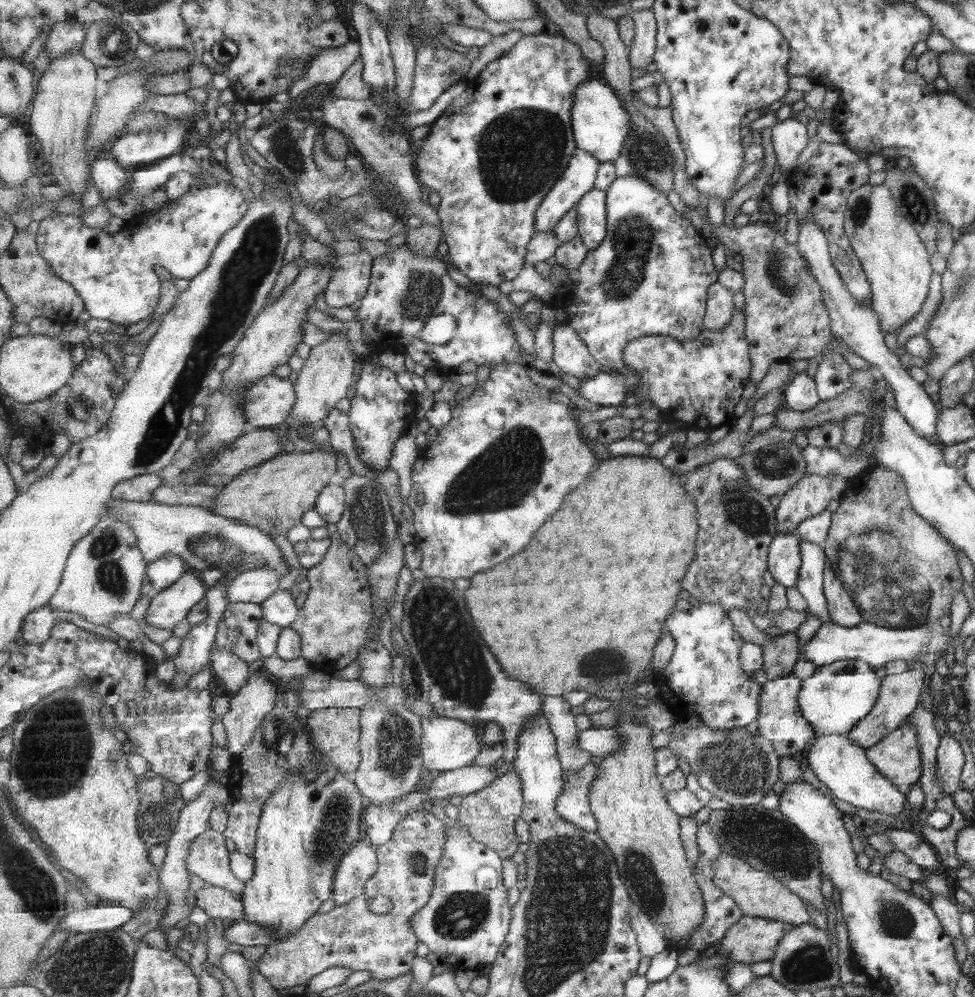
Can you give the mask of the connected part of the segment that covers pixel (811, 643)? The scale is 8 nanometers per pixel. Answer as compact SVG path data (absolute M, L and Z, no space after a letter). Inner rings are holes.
M827 621L819 625L816 633L809 640L806 640L800 647L798 644L798 652L800 659L807 660L816 667L847 659L863 661L871 668L878 669L894 660L921 661L929 679L935 672L935 657L945 650L947 641L949 641L947 636L949 636L949 630L943 633L937 624L892 629L861 621L855 626L843 628L841 625Z

